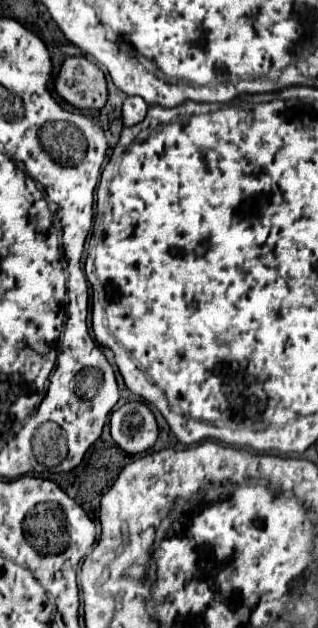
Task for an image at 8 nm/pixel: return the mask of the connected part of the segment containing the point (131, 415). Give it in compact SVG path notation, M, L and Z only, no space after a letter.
M125 403L111 415L111 437L127 453L143 453L157 441L157 421L151 409L141 403Z

